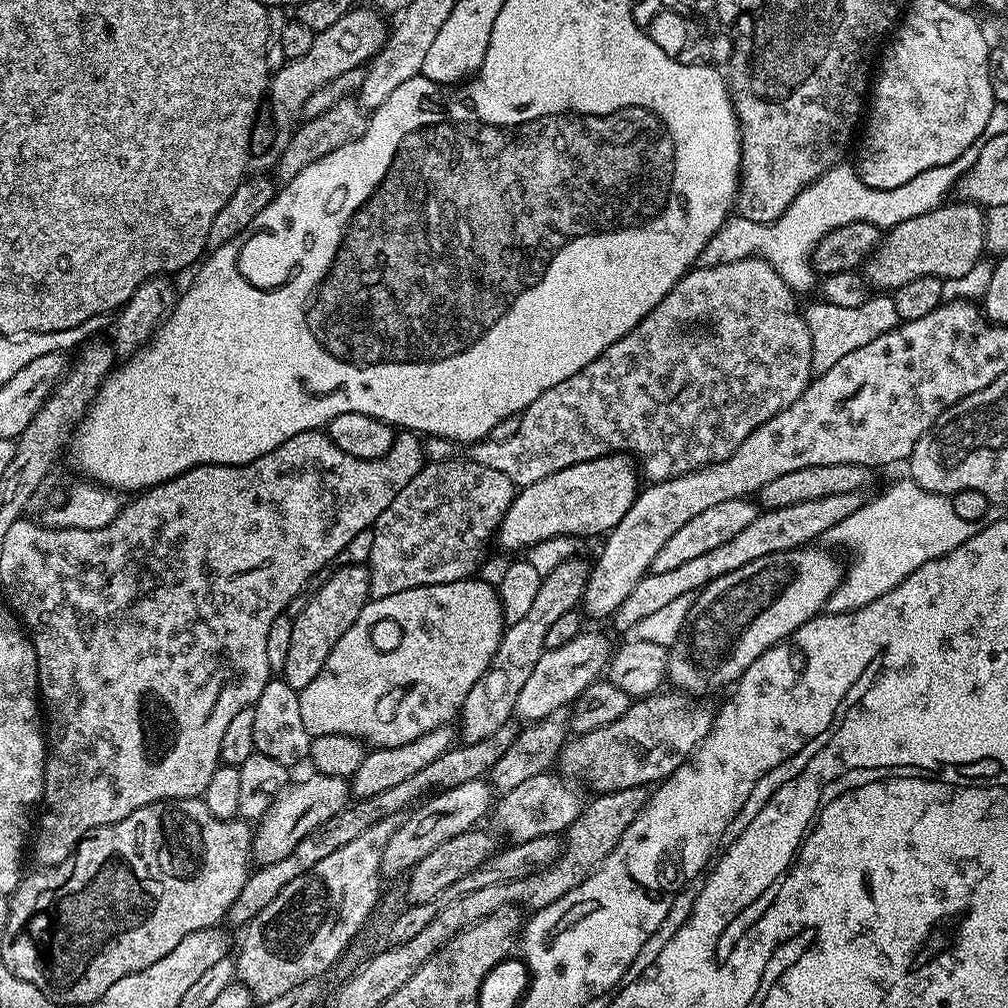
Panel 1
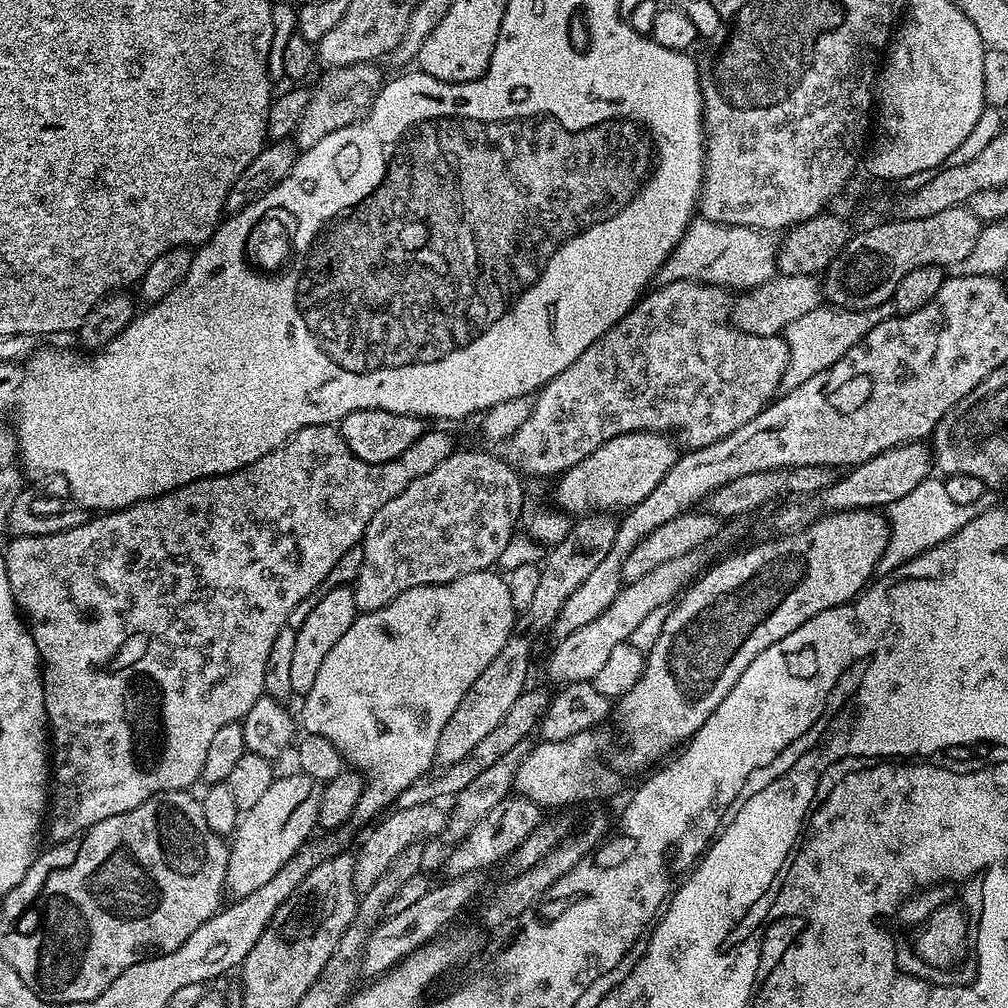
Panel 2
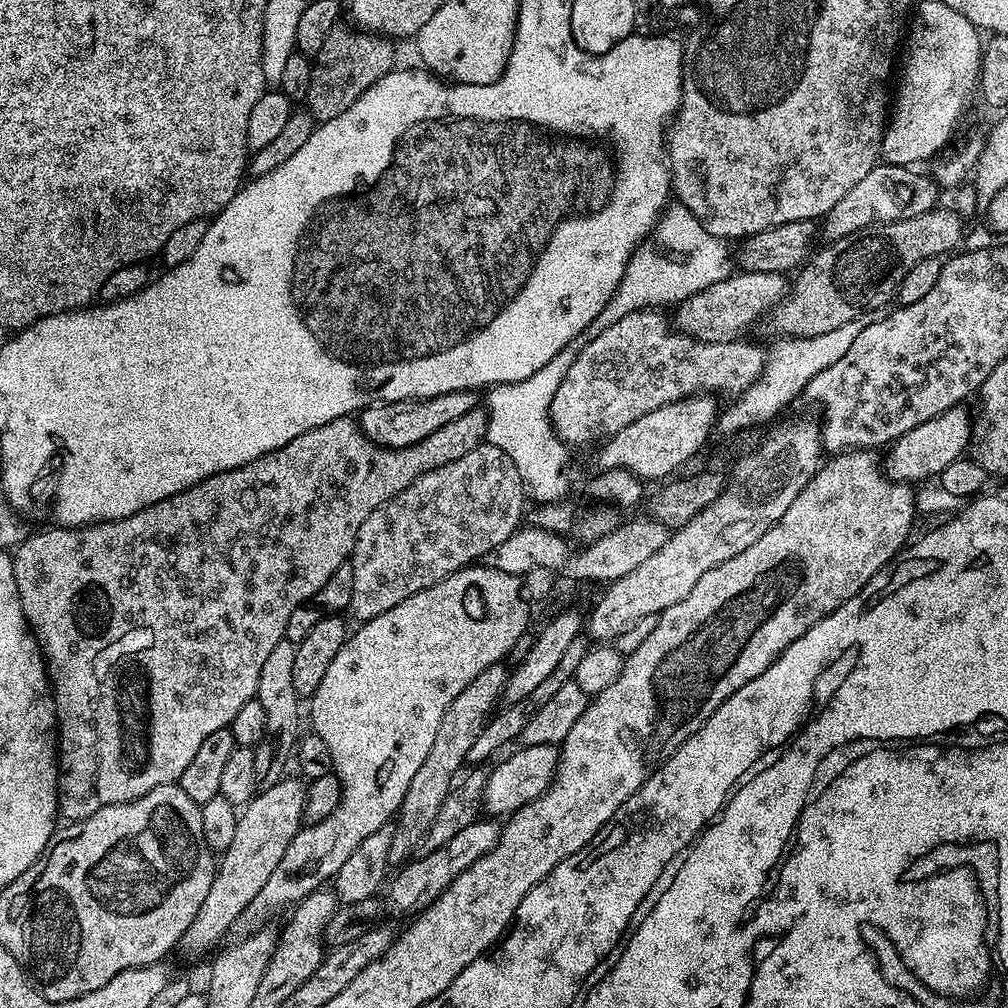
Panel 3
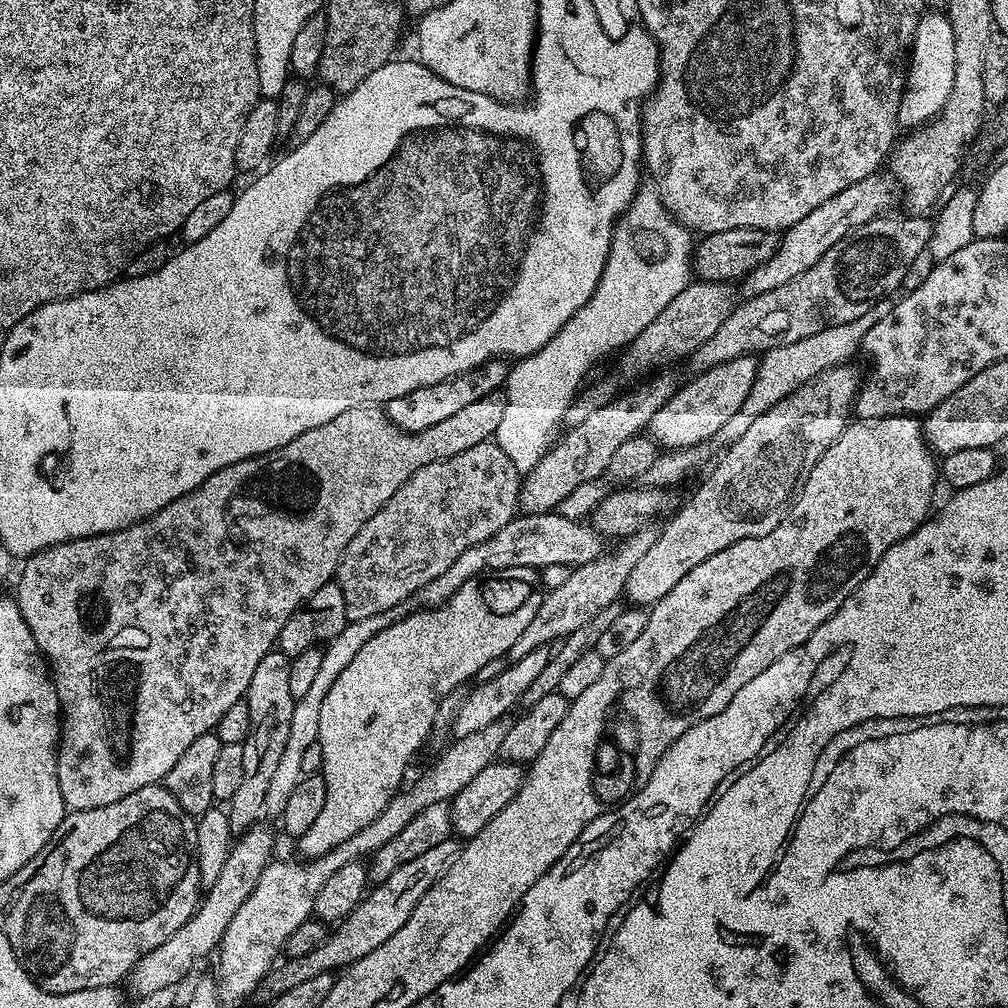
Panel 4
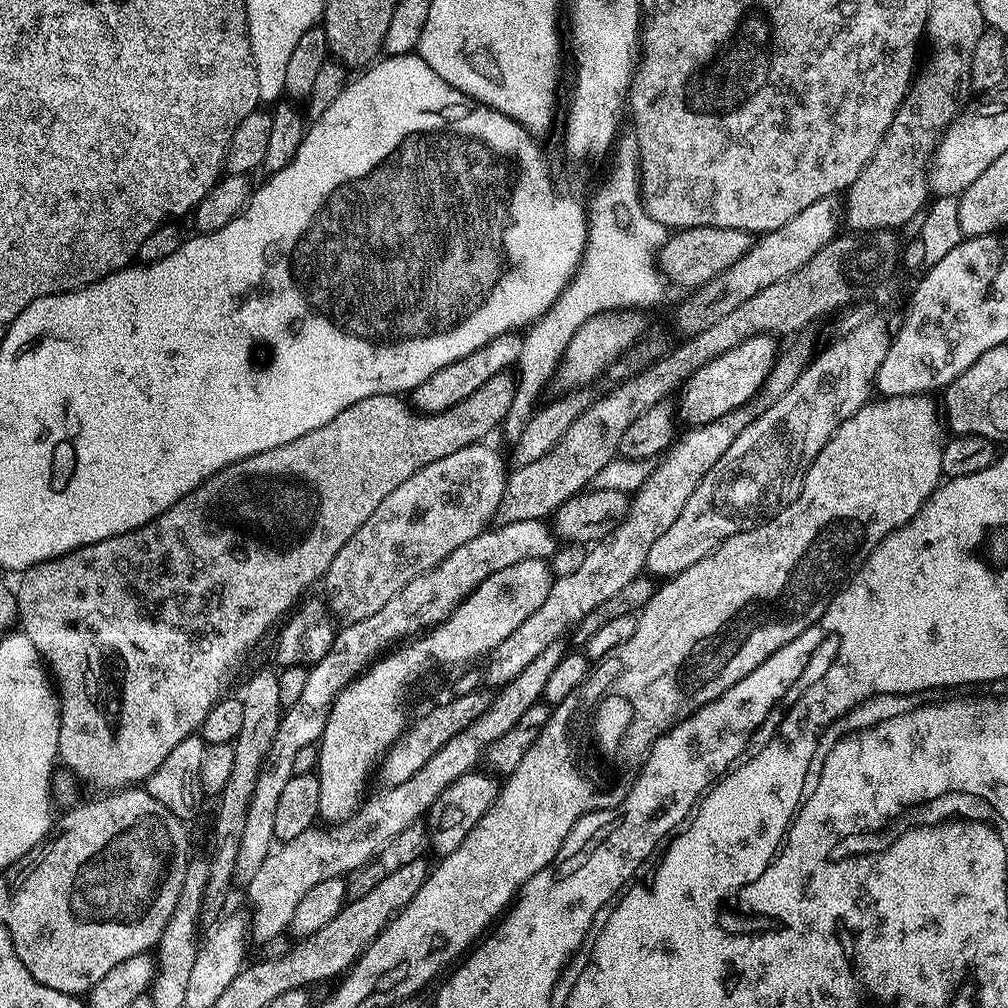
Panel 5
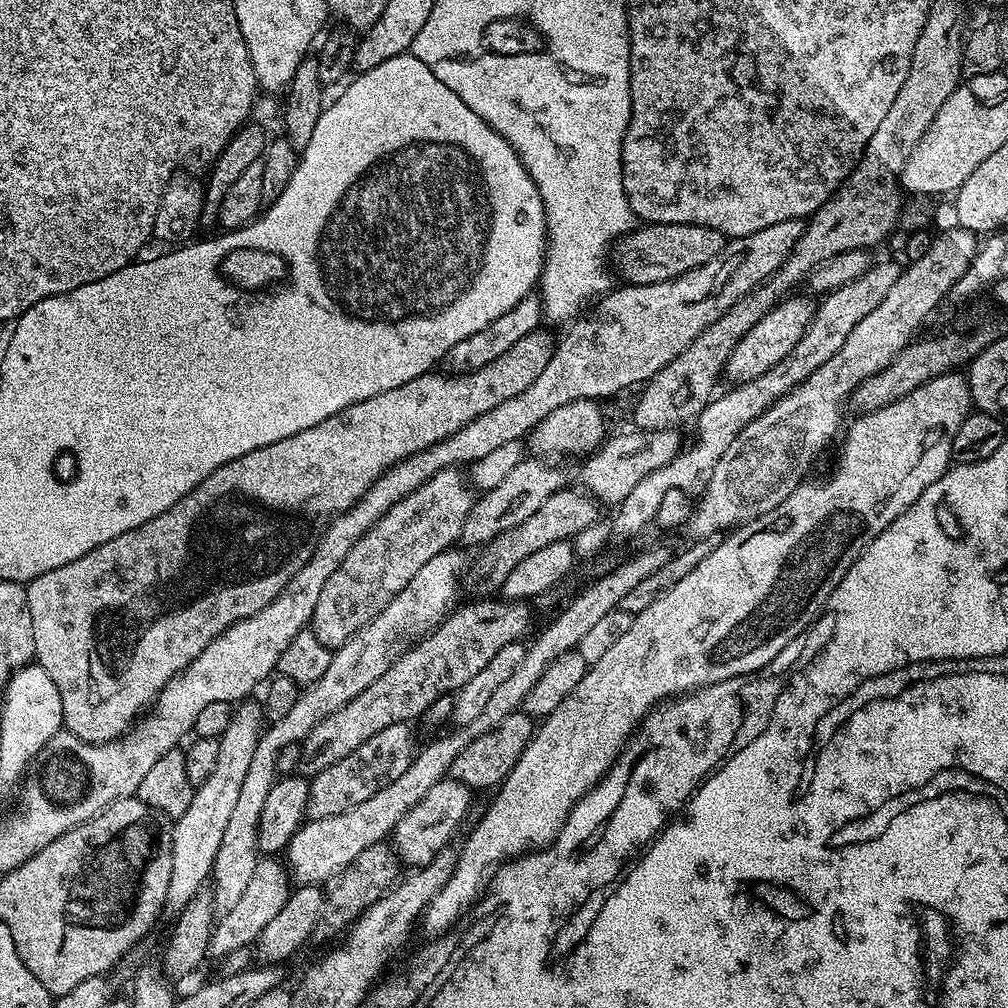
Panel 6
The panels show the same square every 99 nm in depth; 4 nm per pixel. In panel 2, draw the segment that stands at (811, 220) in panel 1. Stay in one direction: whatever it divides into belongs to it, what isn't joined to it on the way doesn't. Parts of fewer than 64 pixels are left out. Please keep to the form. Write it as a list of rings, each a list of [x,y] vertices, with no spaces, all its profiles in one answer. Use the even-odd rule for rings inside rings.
[[[693,219],[682,234],[678,246],[666,258],[660,268],[659,279],[669,284],[675,280],[697,280],[699,284],[727,286],[729,289],[747,290],[764,284],[777,275],[777,241],[769,233],[758,228],[730,226]]]

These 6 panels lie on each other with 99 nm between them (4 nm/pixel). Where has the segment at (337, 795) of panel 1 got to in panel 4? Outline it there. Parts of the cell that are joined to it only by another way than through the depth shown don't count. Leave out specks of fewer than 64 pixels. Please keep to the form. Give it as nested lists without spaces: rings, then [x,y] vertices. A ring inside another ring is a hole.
[[[260,827],[249,828],[233,843],[226,858],[226,866],[222,866],[222,874],[218,874],[218,882],[214,882],[214,886],[203,893],[196,913],[169,940],[162,942],[162,946],[150,950],[150,954],[140,959],[128,973],[126,985],[128,984],[133,997],[176,988],[179,980],[186,979],[199,960],[206,959],[208,955],[211,957],[219,949],[220,939],[226,934],[226,926],[230,926],[230,918],[234,918],[234,914],[238,914],[242,907],[242,902],[250,898],[254,886],[258,886],[258,878],[262,878],[262,870],[266,870],[273,859],[272,847],[276,840],[270,829]]]

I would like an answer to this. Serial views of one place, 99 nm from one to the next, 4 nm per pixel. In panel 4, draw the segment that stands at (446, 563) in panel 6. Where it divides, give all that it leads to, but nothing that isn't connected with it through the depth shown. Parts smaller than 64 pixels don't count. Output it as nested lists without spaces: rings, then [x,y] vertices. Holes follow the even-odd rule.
[[[557,510],[551,512],[529,512],[518,514],[498,534],[486,538],[478,546],[470,546],[446,571],[438,574],[434,582],[426,582],[422,590],[418,590],[414,600],[420,608],[439,608],[470,578],[480,576],[489,570],[497,572],[507,568],[534,568],[543,570],[548,566],[566,566],[577,568],[586,562],[596,560],[605,555],[605,541],[591,523],[571,520]],[[399,607],[392,608],[382,614],[374,614],[374,618],[351,621],[342,630],[342,634],[338,634],[328,641],[324,648],[322,666],[318,669],[315,681],[310,686],[310,691],[303,698],[296,701],[294,715],[290,717],[290,735],[286,738],[286,750],[282,750],[282,759],[278,761],[278,767],[274,770],[274,775],[270,778],[270,786],[266,790],[264,811],[269,817],[271,815],[276,816],[276,818],[283,817],[286,802],[290,799],[294,786],[298,786],[298,782],[305,775],[302,770],[302,753],[320,739],[318,714],[322,714],[322,702],[325,701],[326,694],[330,694],[330,686],[334,686],[338,674],[342,674],[342,670],[346,670],[346,666],[350,666],[354,654],[358,654],[358,650],[362,650],[362,646],[366,646],[366,642],[370,642],[370,638],[374,638],[374,634],[378,634],[383,628],[390,626],[396,620],[401,620],[405,615],[405,609]]]

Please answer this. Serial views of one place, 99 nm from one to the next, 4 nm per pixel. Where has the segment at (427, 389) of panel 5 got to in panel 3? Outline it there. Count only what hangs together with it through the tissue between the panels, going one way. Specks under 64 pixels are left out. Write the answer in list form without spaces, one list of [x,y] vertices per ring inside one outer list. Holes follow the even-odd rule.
[[[473,390],[440,394],[425,400],[399,400],[385,404],[376,402],[359,413],[358,423],[366,438],[379,444],[381,448],[405,448],[414,446],[414,442],[422,442],[422,438],[430,438],[434,430],[439,430],[449,422],[462,418],[462,414],[477,408],[481,400],[481,393]]]

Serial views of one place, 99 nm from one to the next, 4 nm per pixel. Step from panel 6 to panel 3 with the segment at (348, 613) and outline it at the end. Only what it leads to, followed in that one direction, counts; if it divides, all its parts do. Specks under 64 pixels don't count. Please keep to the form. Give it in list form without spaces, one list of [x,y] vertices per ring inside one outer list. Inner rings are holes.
[[[487,442],[479,444],[463,458],[422,474],[410,486],[406,486],[406,490],[378,506],[378,510],[374,510],[374,514],[362,522],[350,557],[354,570],[351,615],[356,615],[360,622],[378,618],[378,614],[386,614],[386,610],[410,598],[410,594],[418,594],[418,590],[434,586],[459,568],[483,561],[485,554],[502,546],[502,542],[506,542],[506,538],[521,527],[520,515],[524,512],[524,504],[526,493],[518,466],[510,462],[510,454],[502,454],[498,446]]]

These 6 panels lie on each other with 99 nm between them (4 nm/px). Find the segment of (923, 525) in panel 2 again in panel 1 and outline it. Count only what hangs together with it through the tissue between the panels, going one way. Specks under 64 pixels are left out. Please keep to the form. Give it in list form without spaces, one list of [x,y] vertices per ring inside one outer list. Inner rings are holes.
[[[911,478],[890,485],[881,496],[873,500],[871,497],[861,508],[854,510],[850,518],[842,518],[838,526],[826,533],[827,539],[849,548],[856,555],[843,573],[839,586],[833,590],[827,611],[857,612],[914,574],[918,566],[962,546],[962,542],[969,540],[977,530],[976,524],[954,514],[949,497],[922,490]]]

